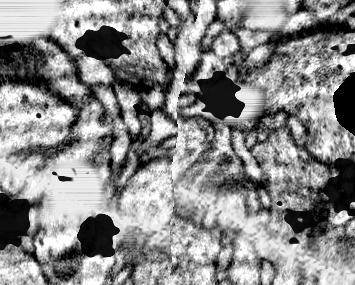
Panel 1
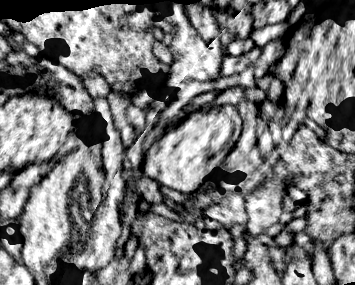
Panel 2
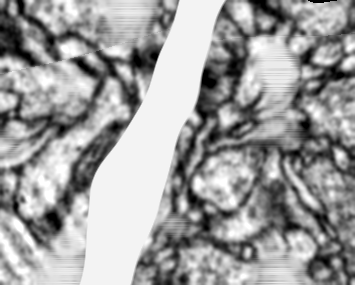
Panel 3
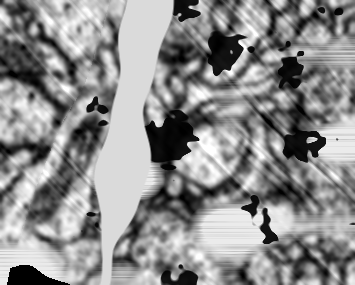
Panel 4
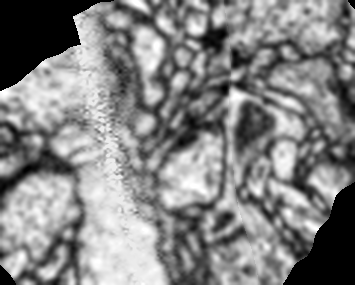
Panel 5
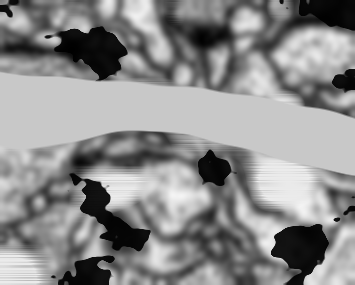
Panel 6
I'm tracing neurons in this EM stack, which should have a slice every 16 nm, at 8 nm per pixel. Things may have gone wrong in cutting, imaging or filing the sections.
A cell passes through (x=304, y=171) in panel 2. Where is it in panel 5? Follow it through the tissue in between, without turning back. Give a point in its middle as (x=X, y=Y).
(x=314, y=81)

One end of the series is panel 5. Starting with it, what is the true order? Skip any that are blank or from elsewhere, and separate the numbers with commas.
5, 6, 3, 1, 4, 2

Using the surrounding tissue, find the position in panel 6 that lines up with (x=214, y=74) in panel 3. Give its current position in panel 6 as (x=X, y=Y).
(x=191, y=33)

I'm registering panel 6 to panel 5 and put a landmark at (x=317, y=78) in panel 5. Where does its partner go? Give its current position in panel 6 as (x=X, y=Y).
(x=42, y=232)

